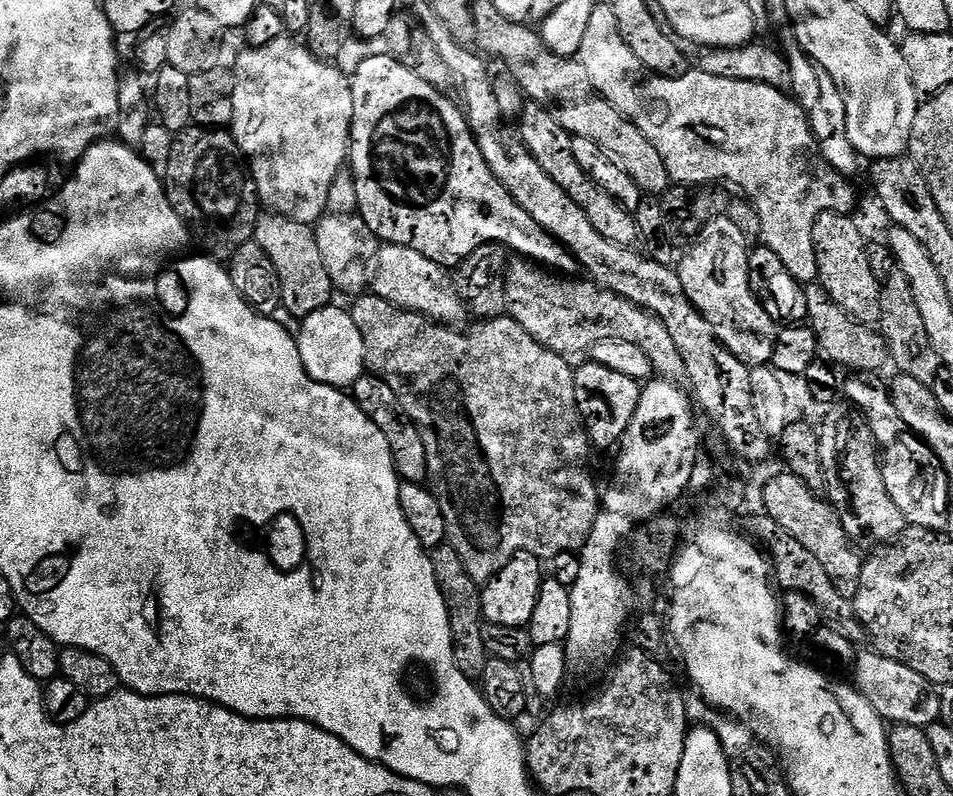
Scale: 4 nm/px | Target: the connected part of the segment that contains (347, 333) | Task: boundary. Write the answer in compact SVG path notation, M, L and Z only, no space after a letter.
M336 307L314 310L314 314L301 319L298 333L300 357L306 374L314 382L348 390L354 382L358 382L360 376L365 375L364 343L351 311L344 309L343 312Z

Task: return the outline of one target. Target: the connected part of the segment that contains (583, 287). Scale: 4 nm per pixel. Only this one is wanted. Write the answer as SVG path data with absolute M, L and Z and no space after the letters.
M524 258L513 259L505 271L507 315L518 322L534 342L565 358L587 353L600 340L630 342L650 358L653 373L659 379L673 382L685 379L682 354L678 354L674 338L670 338L670 332L656 316L595 282L560 284L559 278L559 275L538 270L537 265Z

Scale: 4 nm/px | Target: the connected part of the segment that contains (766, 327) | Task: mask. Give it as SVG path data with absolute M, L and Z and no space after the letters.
M712 218L707 222L700 241L681 258L678 263L682 290L686 298L706 318L706 322L712 328L712 333L718 338L718 342L734 358L749 366L771 365L774 346L776 345L776 334L778 331L777 321L760 304L759 298L750 286L750 274L748 273L748 253L750 244L744 241L744 232L732 220L725 218Z

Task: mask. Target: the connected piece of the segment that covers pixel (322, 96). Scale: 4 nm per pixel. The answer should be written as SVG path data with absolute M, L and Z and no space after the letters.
M289 38L275 40L265 48L247 50L236 60L234 75L236 85L234 86L234 118L230 125L230 133L236 139L240 152L252 163L250 167L250 179L256 186L256 194L260 203L269 213L277 216L285 216L294 222L300 222L309 226L315 225L328 212L328 195L333 178L345 167L350 156L350 145L352 142L352 119L354 118L354 94L352 93L351 79L339 68L331 63L317 59L316 55L309 52L303 43L295 44Z

